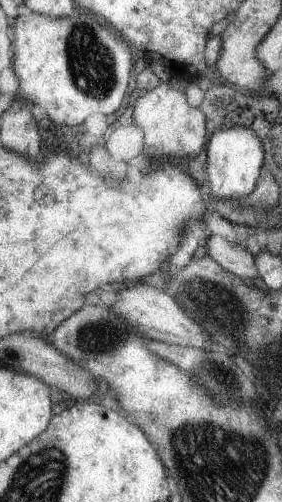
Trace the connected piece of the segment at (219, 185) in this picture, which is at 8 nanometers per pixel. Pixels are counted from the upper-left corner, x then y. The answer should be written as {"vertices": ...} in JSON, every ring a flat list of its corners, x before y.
{"vertices":[[244,126,218,127,218,130,210,136,209,145,206,146,205,181,210,186,210,196,230,198,232,202,249,196,260,186,257,179,263,164,264,147,253,130]]}

